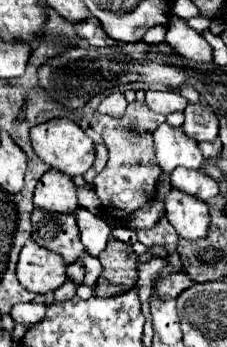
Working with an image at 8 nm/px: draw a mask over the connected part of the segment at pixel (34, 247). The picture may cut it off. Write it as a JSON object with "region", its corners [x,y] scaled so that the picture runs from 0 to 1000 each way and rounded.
{"region":[[[123,692],[88,726],[70,790],[115,836],[203,847],[238,841],[291,813],[291,755],[264,732],[167,709],[150,692]]]}

